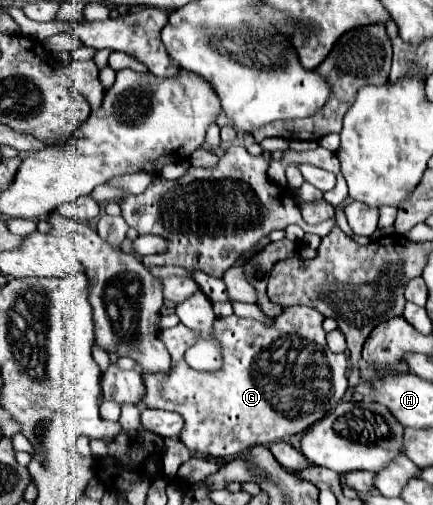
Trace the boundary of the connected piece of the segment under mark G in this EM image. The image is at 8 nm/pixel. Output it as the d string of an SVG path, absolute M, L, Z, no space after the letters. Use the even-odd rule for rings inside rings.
M287 306L279 316L273 318L271 324L251 318L237 318L235 314L217 318L213 324L213 336L221 344L223 368L215 372L193 370L183 358L185 350L199 340L199 332L191 332L191 328L185 324L163 330L159 338L171 354L171 370L165 374L161 384L155 380L155 392L145 390L139 404L145 408L179 412L187 422L187 426L181 430L181 442L193 450L205 450L209 456L235 456L251 446L267 446L283 440L289 434L299 434L335 408L347 390L347 356L335 354L327 348L325 330L321 328L323 320L325 318L315 312L315 308L307 306Z

